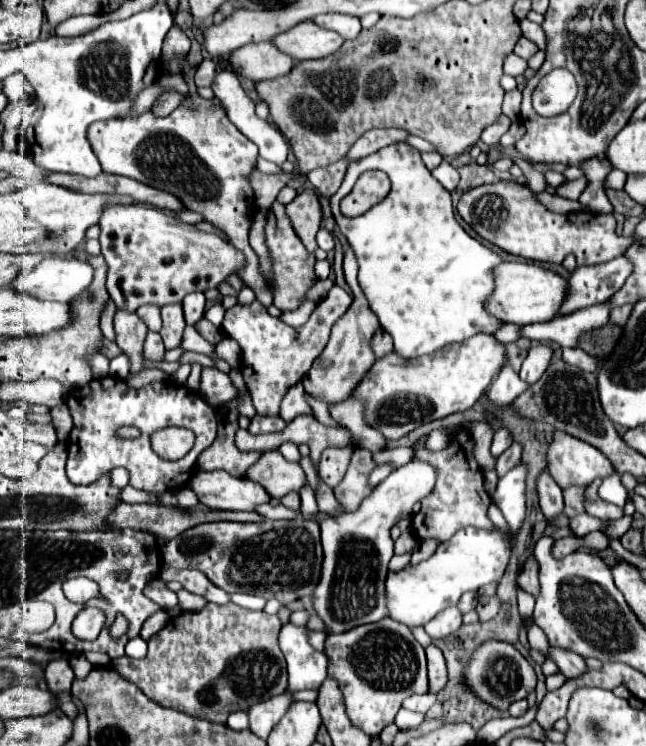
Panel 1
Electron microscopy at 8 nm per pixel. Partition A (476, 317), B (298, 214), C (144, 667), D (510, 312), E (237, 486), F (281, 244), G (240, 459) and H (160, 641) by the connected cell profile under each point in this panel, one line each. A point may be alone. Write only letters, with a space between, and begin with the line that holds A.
A
B
C H
D
E
F
G

